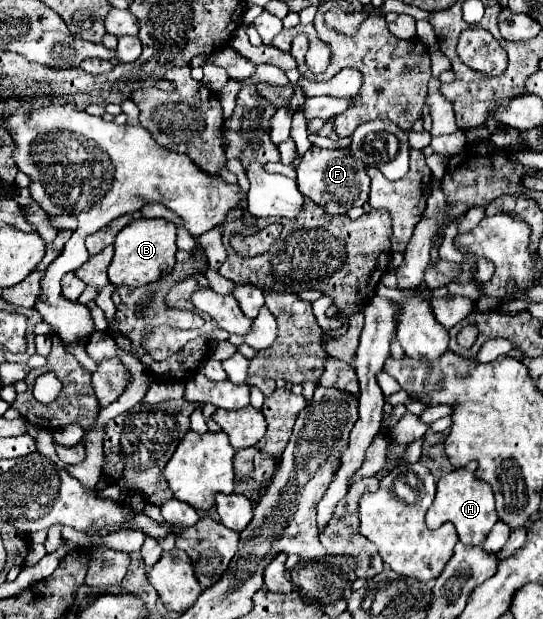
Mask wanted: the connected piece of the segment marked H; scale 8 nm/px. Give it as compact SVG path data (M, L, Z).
M470 462L468 466L442 476L438 480L436 498L426 512L426 526L428 528L438 528L446 520L450 520L456 526L456 532L458 532L458 538L462 540L462 544L468 544L468 546L482 544L486 540L488 532L492 530L492 526L498 522L492 488L484 480L476 478L476 468L478 468L478 464Z

